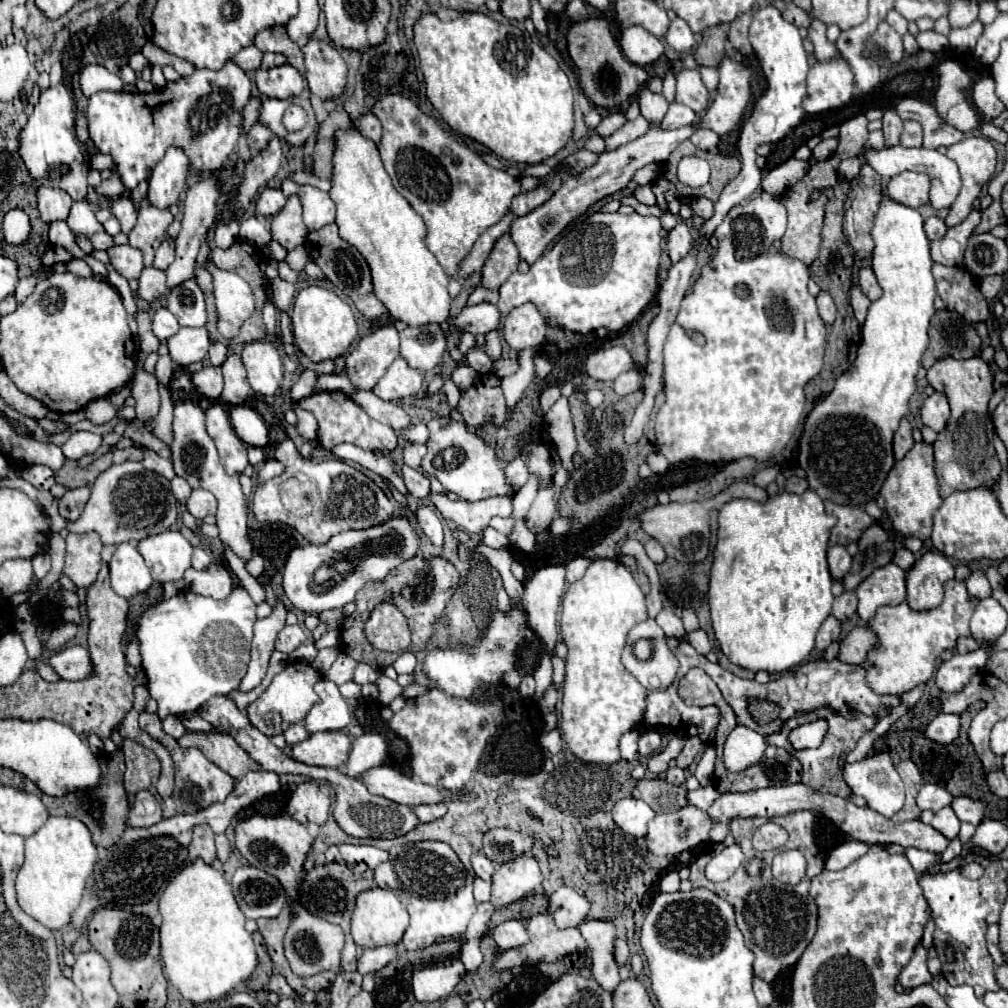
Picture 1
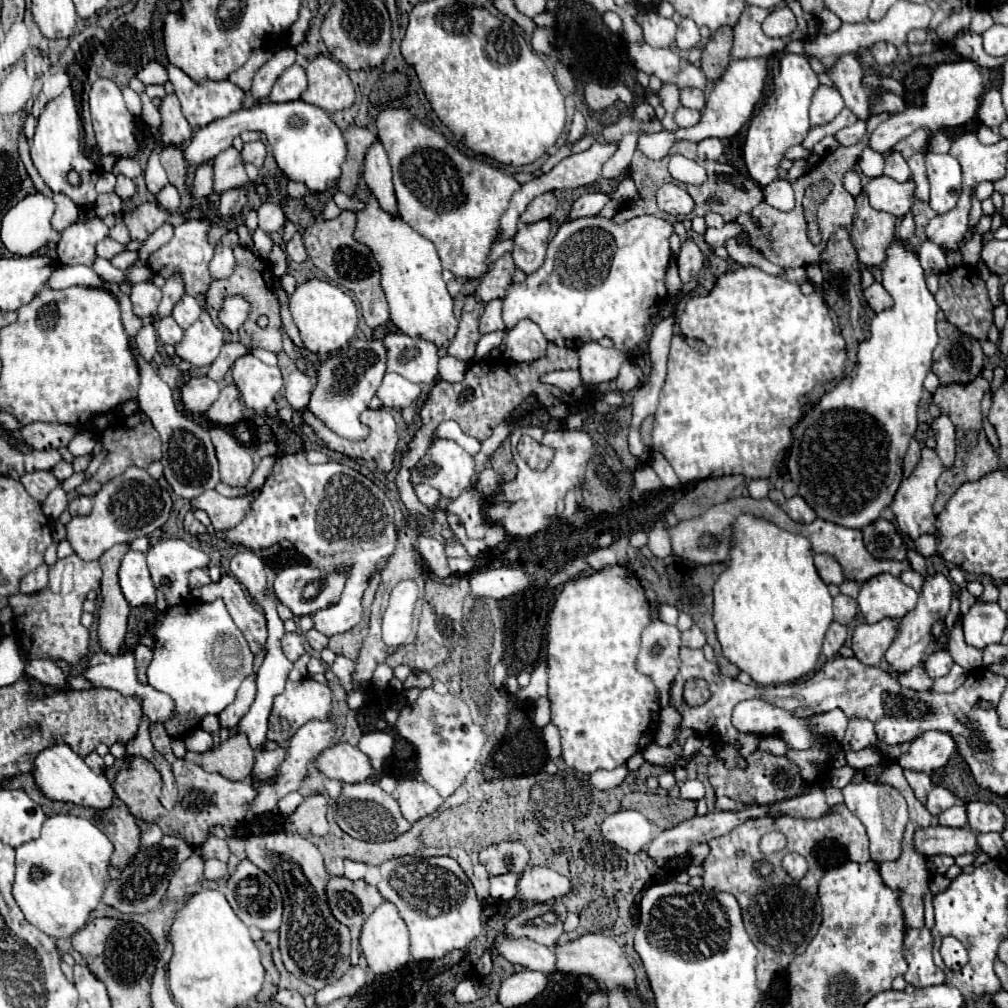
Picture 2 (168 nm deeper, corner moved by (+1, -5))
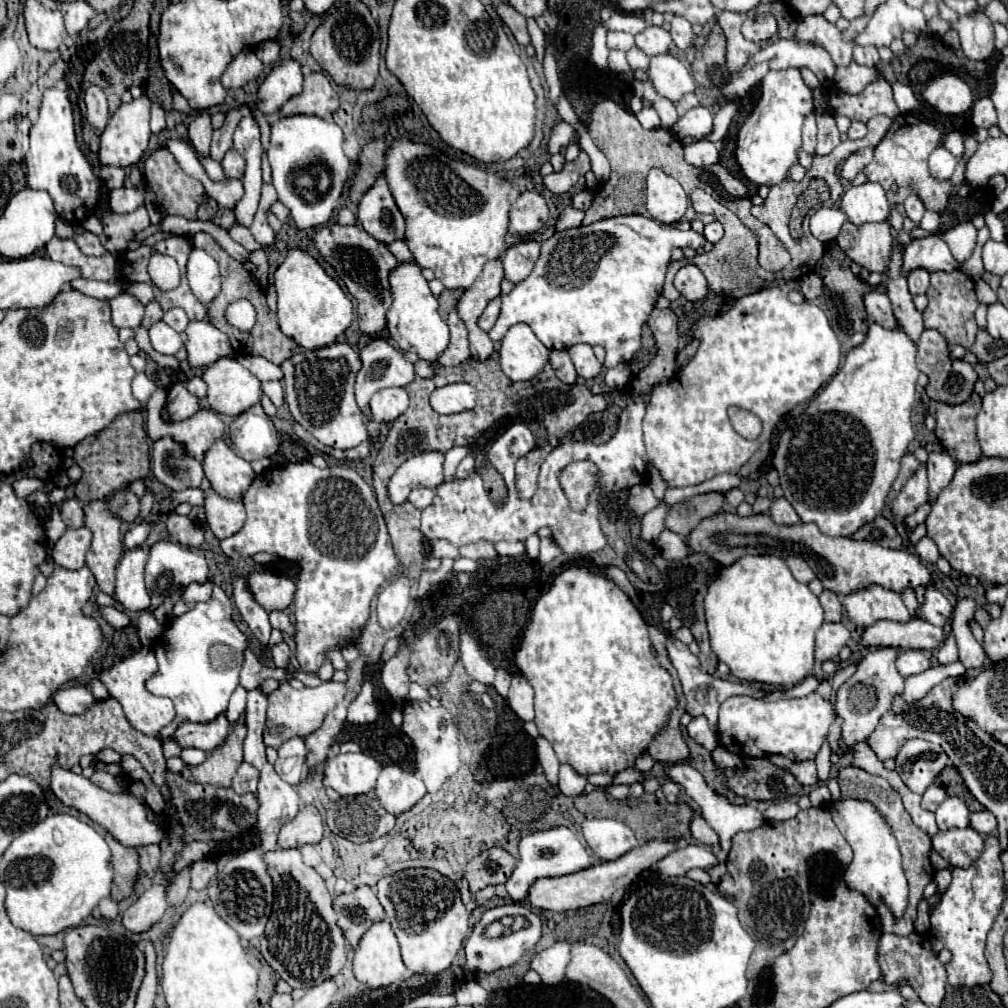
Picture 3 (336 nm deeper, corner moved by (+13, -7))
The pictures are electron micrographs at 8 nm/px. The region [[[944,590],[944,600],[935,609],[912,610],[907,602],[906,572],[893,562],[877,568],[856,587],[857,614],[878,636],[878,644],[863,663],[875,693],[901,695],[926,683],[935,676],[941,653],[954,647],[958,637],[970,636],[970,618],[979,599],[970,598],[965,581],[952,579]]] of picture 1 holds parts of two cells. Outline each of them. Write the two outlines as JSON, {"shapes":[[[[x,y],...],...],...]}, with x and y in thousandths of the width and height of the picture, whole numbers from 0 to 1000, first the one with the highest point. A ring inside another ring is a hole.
{"shapes":[[[[884,558],[859,572],[848,587],[850,609],[856,619],[861,619],[872,602],[888,601],[900,595],[899,567]]],[[[944,574],[937,579],[937,585],[935,599],[922,606],[907,606],[901,601],[900,595],[869,605],[861,622],[871,631],[871,639],[856,658],[861,680],[868,688],[894,689],[913,678],[919,678],[928,671],[934,648],[946,642],[950,632],[962,631],[962,613],[971,594],[962,593],[957,576]]]]}

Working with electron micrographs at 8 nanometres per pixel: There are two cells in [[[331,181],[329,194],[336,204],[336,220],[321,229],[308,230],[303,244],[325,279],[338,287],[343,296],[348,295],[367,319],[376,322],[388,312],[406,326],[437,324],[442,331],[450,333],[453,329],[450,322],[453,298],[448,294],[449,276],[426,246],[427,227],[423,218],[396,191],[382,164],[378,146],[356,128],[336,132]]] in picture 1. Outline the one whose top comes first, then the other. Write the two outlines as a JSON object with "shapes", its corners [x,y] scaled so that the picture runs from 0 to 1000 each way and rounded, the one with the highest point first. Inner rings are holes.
{"shapes":[[[[353,127],[333,131],[327,196],[333,202],[337,235],[353,244],[367,264],[371,292],[392,317],[406,324],[434,321],[446,330],[445,274],[423,244],[420,216],[395,189],[377,157],[375,145]]],[[[333,220],[322,223],[318,227],[306,228],[303,232],[302,245],[306,248],[307,256],[320,269],[322,277],[330,281],[339,289],[340,294],[345,293],[361,314],[371,319],[384,310],[381,301],[371,292],[367,264],[361,254],[356,251],[353,244],[341,239],[336,233],[336,226]]]]}

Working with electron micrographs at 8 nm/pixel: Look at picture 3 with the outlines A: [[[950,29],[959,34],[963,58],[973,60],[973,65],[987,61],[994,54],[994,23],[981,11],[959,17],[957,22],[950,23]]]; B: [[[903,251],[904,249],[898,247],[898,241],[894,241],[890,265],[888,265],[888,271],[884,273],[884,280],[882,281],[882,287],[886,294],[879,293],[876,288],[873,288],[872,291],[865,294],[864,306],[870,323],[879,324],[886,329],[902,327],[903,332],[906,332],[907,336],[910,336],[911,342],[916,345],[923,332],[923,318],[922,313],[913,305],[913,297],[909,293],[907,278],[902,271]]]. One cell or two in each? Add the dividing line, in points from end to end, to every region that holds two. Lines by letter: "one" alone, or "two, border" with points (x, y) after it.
A: one
B: two, border (886, 294), (893, 310), (898, 326)

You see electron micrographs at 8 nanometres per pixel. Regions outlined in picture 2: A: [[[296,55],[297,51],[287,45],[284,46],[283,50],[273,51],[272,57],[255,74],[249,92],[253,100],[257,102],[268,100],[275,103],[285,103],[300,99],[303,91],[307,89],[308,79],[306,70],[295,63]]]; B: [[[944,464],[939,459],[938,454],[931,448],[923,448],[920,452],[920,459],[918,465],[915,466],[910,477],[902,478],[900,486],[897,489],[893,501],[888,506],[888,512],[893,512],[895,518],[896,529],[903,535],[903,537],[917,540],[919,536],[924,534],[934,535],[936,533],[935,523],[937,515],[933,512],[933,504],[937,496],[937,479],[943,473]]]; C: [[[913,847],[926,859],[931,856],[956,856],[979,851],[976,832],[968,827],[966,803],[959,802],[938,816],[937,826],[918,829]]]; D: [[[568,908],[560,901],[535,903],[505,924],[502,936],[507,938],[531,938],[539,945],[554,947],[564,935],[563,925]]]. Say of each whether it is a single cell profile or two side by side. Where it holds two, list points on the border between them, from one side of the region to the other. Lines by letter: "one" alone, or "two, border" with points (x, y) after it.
A: two, border (295, 64), (293, 63), (287, 67), (276, 78), (267, 99)
B: one
C: two, border (938, 825), (953, 827), (967, 827)
D: one

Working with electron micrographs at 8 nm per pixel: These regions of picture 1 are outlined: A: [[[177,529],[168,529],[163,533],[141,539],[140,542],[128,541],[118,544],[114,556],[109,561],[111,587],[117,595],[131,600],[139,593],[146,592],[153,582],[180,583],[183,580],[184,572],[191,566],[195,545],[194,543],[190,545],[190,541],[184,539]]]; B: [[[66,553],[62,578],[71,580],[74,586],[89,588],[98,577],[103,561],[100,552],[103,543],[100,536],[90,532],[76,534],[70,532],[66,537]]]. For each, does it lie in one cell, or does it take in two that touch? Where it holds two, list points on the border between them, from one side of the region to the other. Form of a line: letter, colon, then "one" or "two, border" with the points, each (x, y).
A: two, border (137, 542), (137, 551), (149, 569), (153, 581)
B: one

